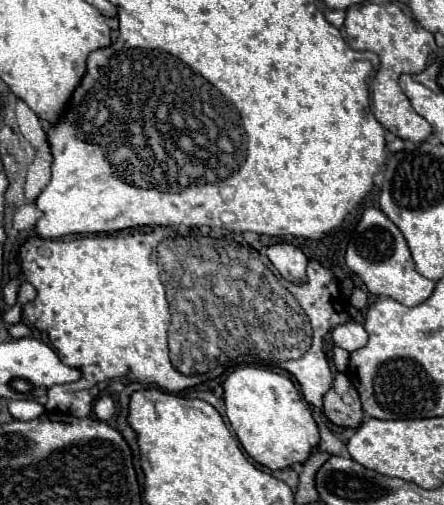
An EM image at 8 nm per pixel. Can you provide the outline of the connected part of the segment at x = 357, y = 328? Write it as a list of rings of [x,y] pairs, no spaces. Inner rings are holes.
[[[348,321],[348,323],[338,325],[336,329],[332,330],[331,337],[338,347],[342,347],[350,353],[364,347],[368,341],[368,335],[366,335],[362,323],[358,323],[358,321]]]

